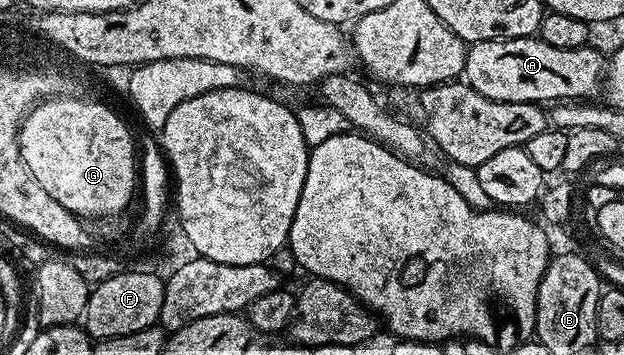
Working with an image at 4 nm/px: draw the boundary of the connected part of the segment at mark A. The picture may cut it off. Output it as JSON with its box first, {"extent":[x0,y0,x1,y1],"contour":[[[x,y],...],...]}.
{"extent":[463,36,605,104],"contour":[[[526,36],[511,40],[490,40],[470,45],[463,67],[464,81],[491,101],[529,102],[539,104],[543,100],[550,102],[575,102],[580,98],[591,98],[594,92],[600,91],[605,80],[605,56],[594,46],[577,50],[557,50],[557,46],[549,46],[549,42]]]}

